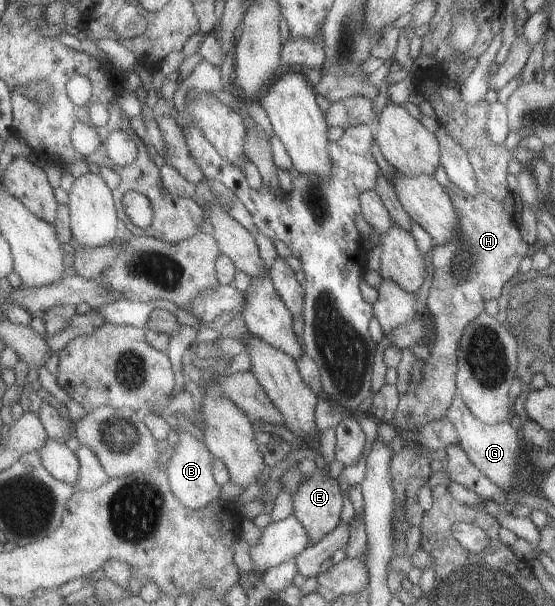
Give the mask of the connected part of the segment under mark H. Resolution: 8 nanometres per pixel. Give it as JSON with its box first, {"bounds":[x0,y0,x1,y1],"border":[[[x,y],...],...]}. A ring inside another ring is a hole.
{"bounds":[393,95,536,437],"border":[[[439,95],[432,97],[429,101],[438,115],[439,124],[444,125],[450,135],[453,135],[454,139],[462,144],[462,147],[468,149],[470,161],[477,176],[478,191],[476,191],[476,195],[470,195],[451,183],[448,188],[454,207],[457,208],[458,217],[460,217],[460,229],[462,231],[460,231],[460,235],[456,235],[456,239],[452,239],[444,245],[434,246],[431,251],[434,274],[429,298],[423,310],[430,323],[435,326],[435,333],[428,344],[431,351],[429,358],[425,361],[418,360],[411,369],[409,388],[405,395],[401,395],[401,401],[393,421],[398,425],[401,435],[405,437],[411,437],[414,429],[418,429],[420,425],[426,425],[434,419],[440,419],[440,417],[447,415],[458,395],[456,375],[459,365],[459,349],[467,327],[474,319],[478,318],[478,315],[484,312],[484,305],[488,301],[501,298],[504,287],[518,275],[520,263],[522,263],[522,259],[528,256],[528,251],[530,251],[528,249],[530,245],[524,241],[518,225],[504,211],[504,199],[508,197],[508,193],[512,190],[511,187],[508,187],[508,165],[510,165],[510,161],[516,159],[521,165],[530,165],[536,159],[536,153],[528,150],[523,145],[516,147],[516,149],[506,149],[503,144],[496,145],[488,139],[486,121],[488,120],[488,109],[491,105],[488,101],[484,100],[476,103],[476,105],[470,105],[461,98],[456,105],[450,105],[450,103],[444,103]]]}

